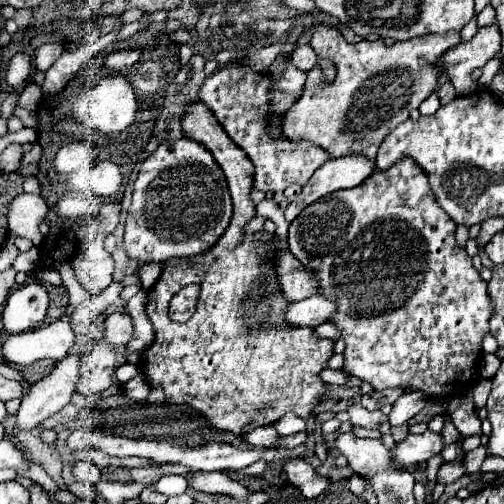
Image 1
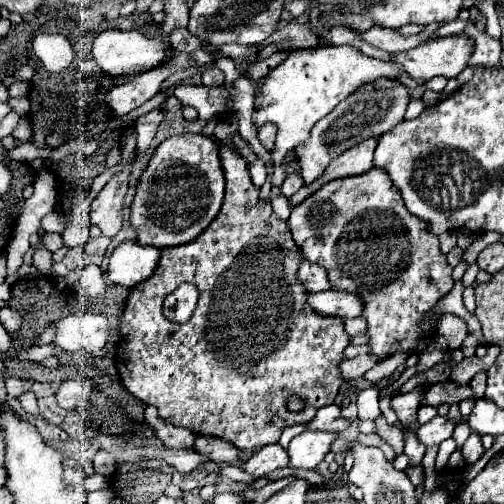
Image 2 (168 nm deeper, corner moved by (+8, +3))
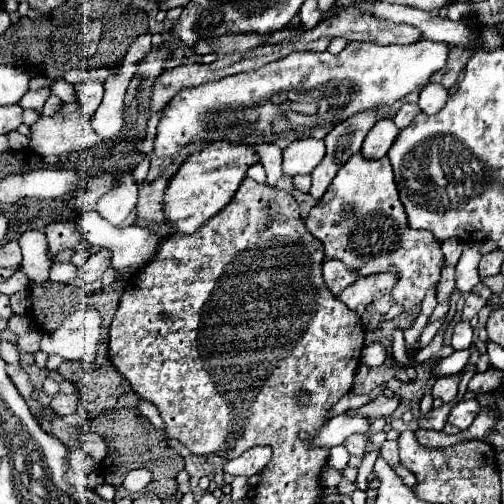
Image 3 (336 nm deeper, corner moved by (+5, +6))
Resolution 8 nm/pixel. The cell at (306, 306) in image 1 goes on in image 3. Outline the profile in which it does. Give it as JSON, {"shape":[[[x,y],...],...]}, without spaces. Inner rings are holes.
{"shape":[[[375,273],[375,275],[367,275],[367,277],[359,277],[359,281],[355,281],[355,285],[347,287],[339,299],[357,315],[363,315],[365,307],[369,303],[373,303],[375,299],[387,295],[393,291],[397,283],[397,275],[395,273]]]}

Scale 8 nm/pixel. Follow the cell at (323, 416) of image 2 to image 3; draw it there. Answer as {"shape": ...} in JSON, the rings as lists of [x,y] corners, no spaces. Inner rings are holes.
{"shape":[[[381,395],[377,401],[361,407],[359,413],[363,413],[365,417],[371,417],[371,419],[375,419],[375,417],[387,417],[387,415],[391,415],[401,405],[401,401],[403,401],[401,395],[393,395],[393,397]]]}

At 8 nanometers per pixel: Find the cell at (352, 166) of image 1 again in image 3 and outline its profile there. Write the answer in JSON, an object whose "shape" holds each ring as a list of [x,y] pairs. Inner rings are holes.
{"shape":[[[379,119],[363,141],[363,155],[367,159],[381,159],[387,155],[399,135],[399,127],[391,119]]]}

